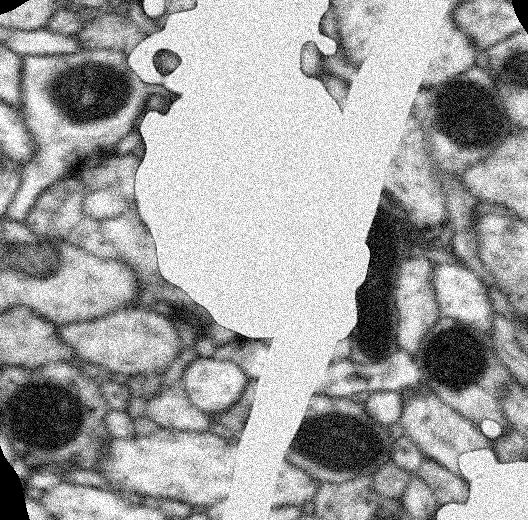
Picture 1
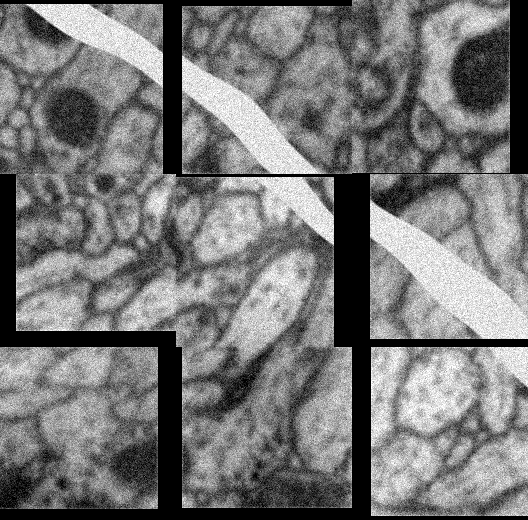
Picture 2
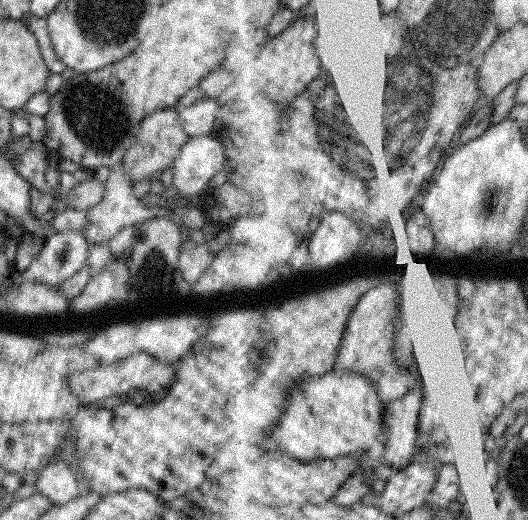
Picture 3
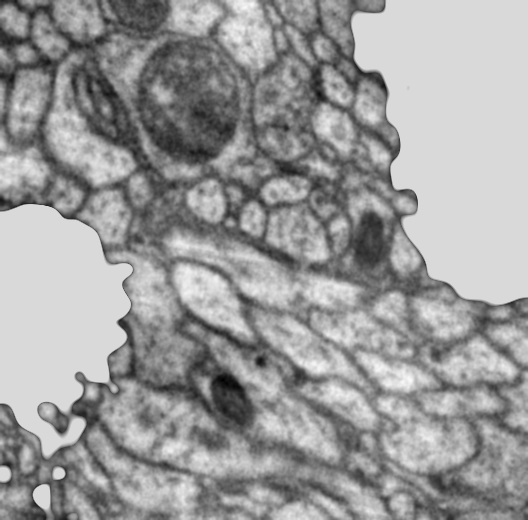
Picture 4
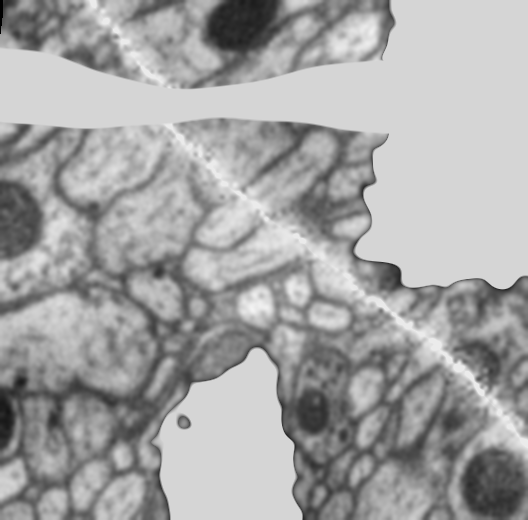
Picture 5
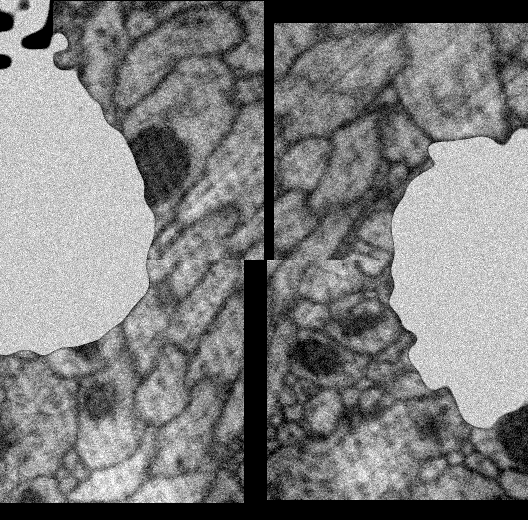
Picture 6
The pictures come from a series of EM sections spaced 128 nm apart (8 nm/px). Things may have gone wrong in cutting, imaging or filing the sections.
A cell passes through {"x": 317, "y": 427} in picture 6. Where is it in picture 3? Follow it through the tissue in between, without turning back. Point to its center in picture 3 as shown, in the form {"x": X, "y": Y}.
{"x": 120, "y": 204}

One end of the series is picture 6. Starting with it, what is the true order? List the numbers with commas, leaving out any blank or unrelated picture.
6, 5, 4, 3, 2, 1

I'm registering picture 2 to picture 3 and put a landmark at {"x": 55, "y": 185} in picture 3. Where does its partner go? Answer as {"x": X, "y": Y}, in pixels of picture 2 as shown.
{"x": 76, "y": 175}

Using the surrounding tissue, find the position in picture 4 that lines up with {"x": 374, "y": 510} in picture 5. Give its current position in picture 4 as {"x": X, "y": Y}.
{"x": 329, "y": 0}

